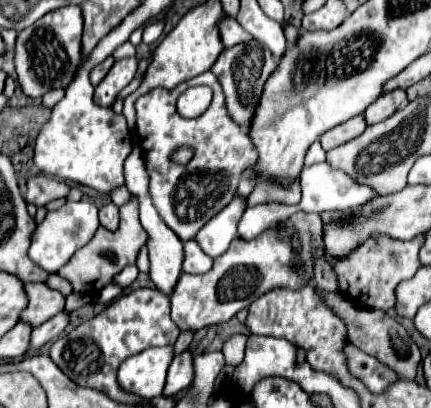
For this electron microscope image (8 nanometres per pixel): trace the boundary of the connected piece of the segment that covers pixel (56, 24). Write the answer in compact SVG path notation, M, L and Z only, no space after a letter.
M67 5L59 11L51 11L19 33L15 49L15 67L19 75L19 85L23 87L25 95L41 97L49 89L67 87L67 83L71 83L75 67L79 65L79 61L83 61L81 33L83 33L83 13L79 5Z

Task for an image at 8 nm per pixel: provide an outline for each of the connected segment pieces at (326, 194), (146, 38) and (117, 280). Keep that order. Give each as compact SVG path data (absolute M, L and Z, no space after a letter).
M329 163L303 167L299 179L301 179L301 189L303 189L303 199L305 199L305 211L309 213L323 213L323 211L335 211L335 209L357 209L369 203L371 199L379 197L373 187L357 183L345 171L333 169Z
M155 20L151 23L148 23L143 32L142 41L143 43L147 43L147 45L151 45L155 39L159 39L161 34L163 33L164 22L163 20Z
M136 264L128 265L119 274L117 274L112 283L121 287L129 287L137 278L139 269Z

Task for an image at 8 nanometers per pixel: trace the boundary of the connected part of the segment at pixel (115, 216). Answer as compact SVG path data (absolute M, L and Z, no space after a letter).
M107 203L105 207L99 209L99 221L105 229L115 231L119 227L119 209L113 203Z

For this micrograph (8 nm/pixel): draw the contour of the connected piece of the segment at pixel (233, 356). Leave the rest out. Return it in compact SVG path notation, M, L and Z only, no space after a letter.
M241 333L231 335L231 339L225 341L225 345L223 345L223 355L225 355L227 365L237 367L237 365L243 361L245 343L247 343L247 335L241 335Z

